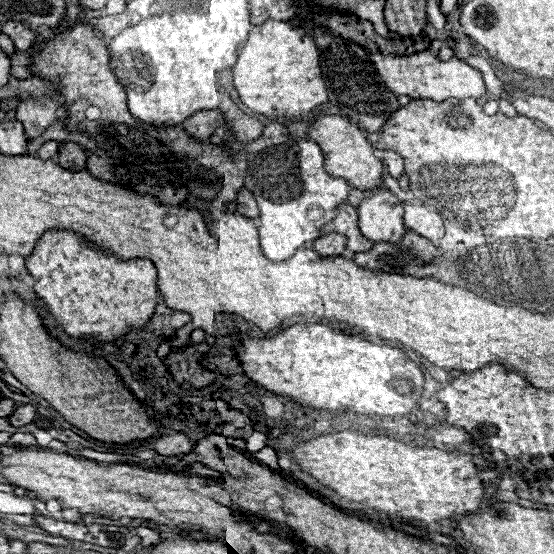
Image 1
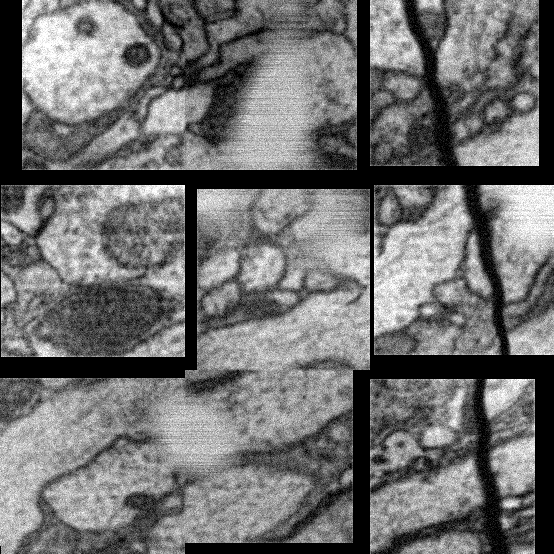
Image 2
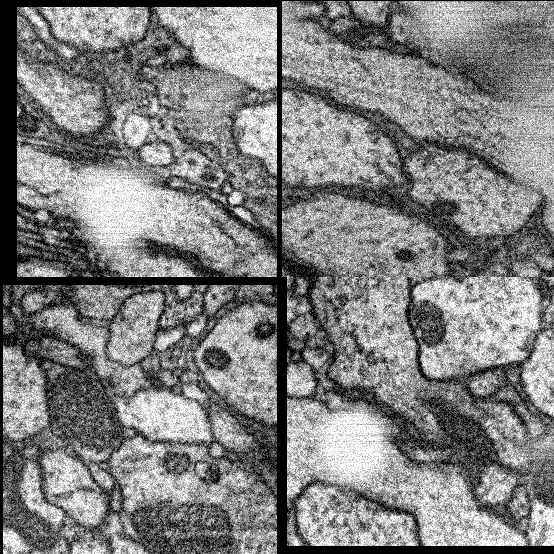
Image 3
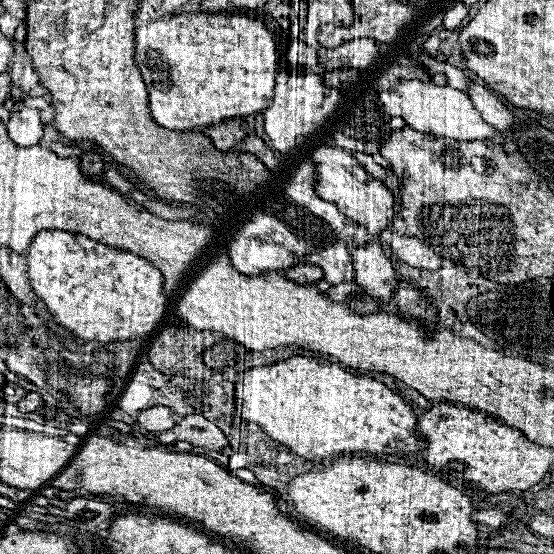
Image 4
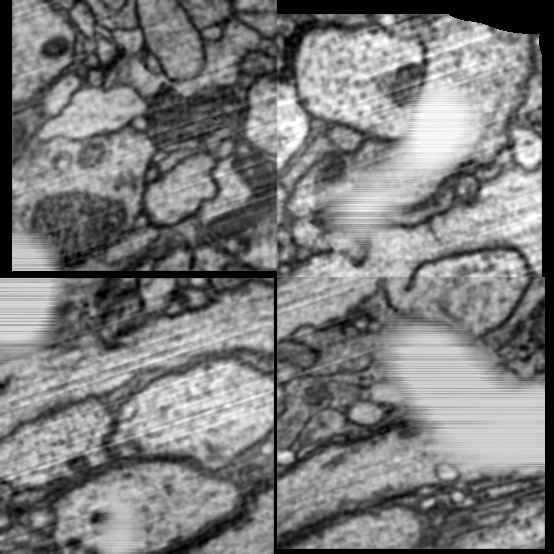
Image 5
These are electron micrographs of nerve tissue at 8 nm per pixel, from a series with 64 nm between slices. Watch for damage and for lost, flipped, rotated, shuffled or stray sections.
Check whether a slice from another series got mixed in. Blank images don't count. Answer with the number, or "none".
none

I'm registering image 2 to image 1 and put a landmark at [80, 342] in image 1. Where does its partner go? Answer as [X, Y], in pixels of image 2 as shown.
[510, 307]

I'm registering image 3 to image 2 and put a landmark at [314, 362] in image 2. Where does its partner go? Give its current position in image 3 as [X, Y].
[292, 76]

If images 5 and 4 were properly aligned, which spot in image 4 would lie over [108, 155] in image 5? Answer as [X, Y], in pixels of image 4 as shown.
[434, 161]

